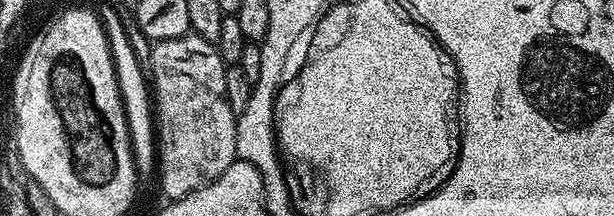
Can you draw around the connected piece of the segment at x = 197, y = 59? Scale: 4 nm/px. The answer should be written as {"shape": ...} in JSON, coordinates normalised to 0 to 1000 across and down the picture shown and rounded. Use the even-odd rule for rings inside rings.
{"shape":[[[308,153],[296,171],[254,199],[248,236],[244,384],[251,407],[251,551],[257,574],[257,810],[261,866],[275,926],[349,843],[388,722],[384,708],[384,537],[370,458],[368,296],[353,236],[353,204],[337,199],[327,162]]]}

